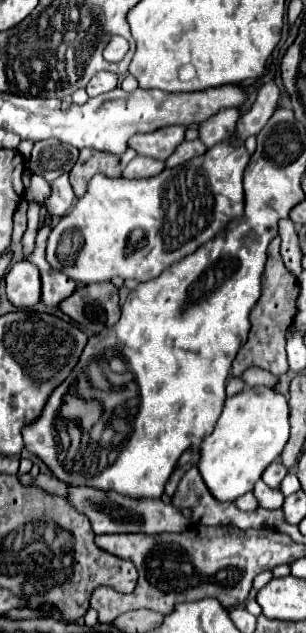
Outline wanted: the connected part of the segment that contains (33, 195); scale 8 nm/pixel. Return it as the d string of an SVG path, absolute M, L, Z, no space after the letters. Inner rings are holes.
M34 174L32 178L30 178L30 186L28 186L28 190L26 190L26 196L24 196L24 200L28 202L28 204L44 204L44 200L50 196L50 184L44 180L44 178L40 178L38 174Z

